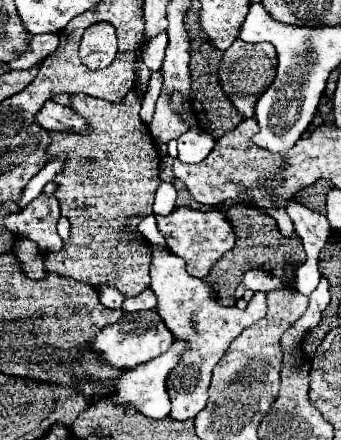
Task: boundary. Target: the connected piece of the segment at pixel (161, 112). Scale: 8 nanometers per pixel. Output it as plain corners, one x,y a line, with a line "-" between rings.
159,98
157,106
155,106
155,116
149,124
151,136
159,138
161,142
169,142
173,138
179,138
183,132
189,130
189,126
169,108
169,100
167,98

